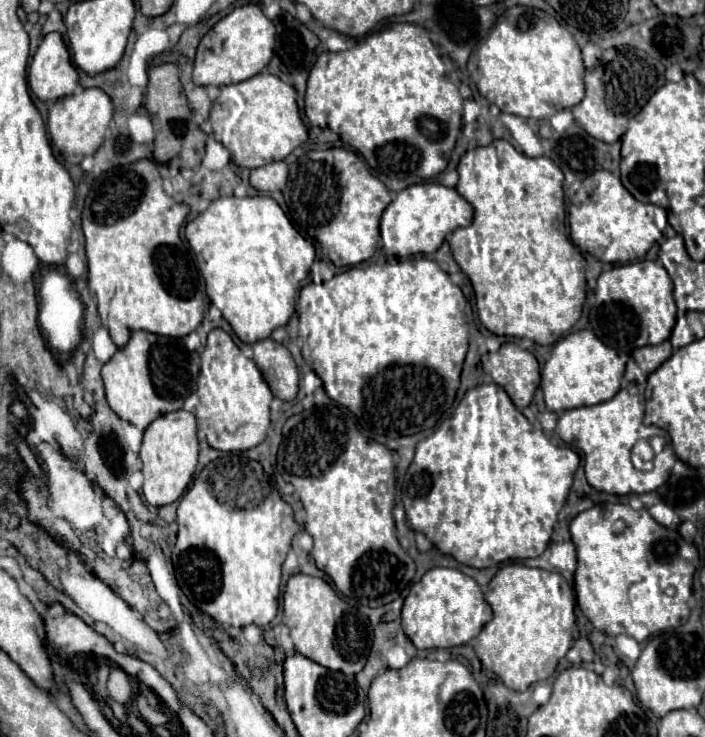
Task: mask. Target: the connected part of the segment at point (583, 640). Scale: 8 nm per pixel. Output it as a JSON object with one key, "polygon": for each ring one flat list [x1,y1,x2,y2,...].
{"polygon":[[579,637,579,639,575,641,575,645,571,647,567,659,569,659,571,663,575,663,575,665,579,665,579,663,583,663,583,661,585,661,585,663,593,661,593,647,591,647,589,639,587,639,587,637]]}

